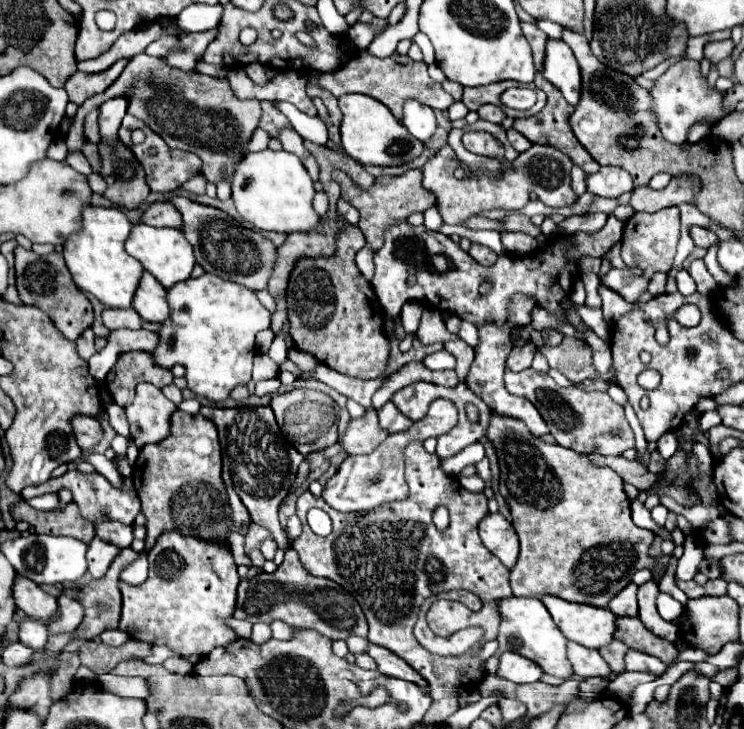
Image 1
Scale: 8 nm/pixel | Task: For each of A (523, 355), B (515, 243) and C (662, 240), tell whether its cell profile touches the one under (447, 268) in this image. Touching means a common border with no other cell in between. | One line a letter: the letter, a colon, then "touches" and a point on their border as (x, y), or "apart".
A: apart
B: touches (524, 254)
C: touches (622, 231)

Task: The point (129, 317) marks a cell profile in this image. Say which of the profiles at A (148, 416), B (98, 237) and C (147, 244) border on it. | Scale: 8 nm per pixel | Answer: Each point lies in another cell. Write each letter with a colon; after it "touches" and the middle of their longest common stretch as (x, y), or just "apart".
A: apart
B: touches (117, 308)
C: apart

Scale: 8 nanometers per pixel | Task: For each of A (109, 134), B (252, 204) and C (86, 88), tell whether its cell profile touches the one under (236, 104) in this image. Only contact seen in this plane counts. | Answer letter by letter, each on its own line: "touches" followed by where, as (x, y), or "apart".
A: touches (117, 96)
B: touches (235, 168)
C: touches (108, 85)

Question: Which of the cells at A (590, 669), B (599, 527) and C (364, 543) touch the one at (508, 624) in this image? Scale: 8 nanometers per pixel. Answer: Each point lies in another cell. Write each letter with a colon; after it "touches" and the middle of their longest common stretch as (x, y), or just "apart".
A: touches (568, 657)
B: touches (526, 597)
C: touches (500, 614)

